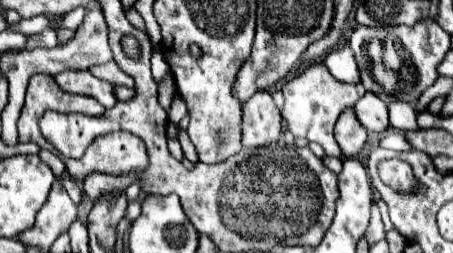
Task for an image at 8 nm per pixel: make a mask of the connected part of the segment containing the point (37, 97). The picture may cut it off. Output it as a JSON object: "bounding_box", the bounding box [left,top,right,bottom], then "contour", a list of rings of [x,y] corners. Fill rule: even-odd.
{"bounding_box":[17,74,105,150],"contour":[[[39,74],[39,76],[33,76],[29,80],[29,86],[27,86],[27,94],[25,94],[25,104],[21,108],[21,116],[17,120],[17,128],[19,128],[19,142],[35,142],[39,144],[41,148],[45,150],[51,150],[53,146],[41,136],[41,130],[39,130],[39,118],[47,112],[47,110],[57,110],[57,112],[81,112],[85,116],[99,116],[105,112],[105,108],[89,98],[89,96],[77,96],[77,94],[69,94],[65,90],[61,90],[57,86],[57,82],[47,76],[47,74]]]}

